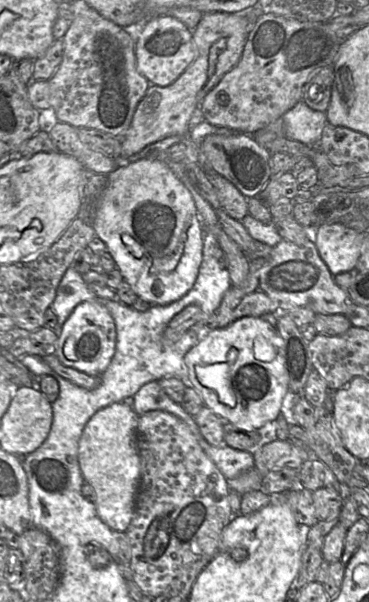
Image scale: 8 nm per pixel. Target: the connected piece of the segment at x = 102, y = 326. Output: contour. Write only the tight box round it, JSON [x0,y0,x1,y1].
[56,300,116,376]

